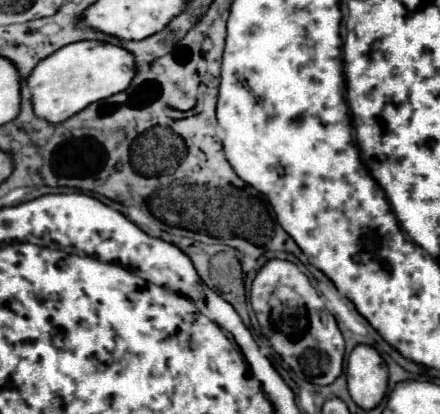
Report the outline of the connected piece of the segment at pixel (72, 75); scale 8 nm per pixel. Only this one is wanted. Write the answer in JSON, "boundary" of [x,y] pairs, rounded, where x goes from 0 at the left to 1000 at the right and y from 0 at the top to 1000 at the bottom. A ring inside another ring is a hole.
{"boundary":[[[177,99],[86,147],[68,186],[59,191],[59,205],[82,283],[105,287],[114,297],[141,297],[195,263],[200,254],[282,220],[295,205],[300,186],[305,138],[286,118],[264,114],[255,104]]]}

